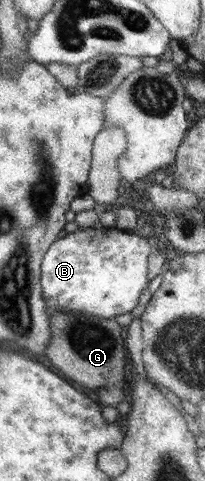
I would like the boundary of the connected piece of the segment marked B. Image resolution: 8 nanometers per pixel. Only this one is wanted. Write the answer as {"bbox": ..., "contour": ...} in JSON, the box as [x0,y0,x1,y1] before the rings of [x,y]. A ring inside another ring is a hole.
{"bbox":[40,228,151,318],"contour":[[[81,228],[76,233],[57,238],[43,256],[40,265],[40,284],[47,311],[79,311],[99,318],[115,318],[131,313],[139,305],[139,297],[148,288],[148,257],[151,246],[146,238],[116,228]]]}

